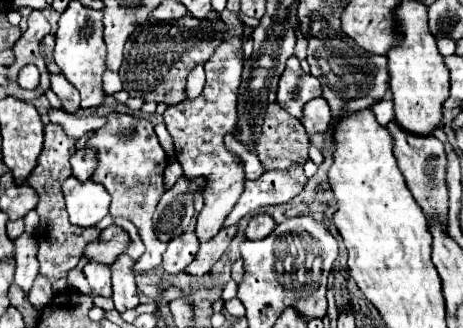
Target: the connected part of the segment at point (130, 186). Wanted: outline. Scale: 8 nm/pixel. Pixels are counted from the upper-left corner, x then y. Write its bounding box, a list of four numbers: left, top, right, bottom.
[84,113,168,275]

